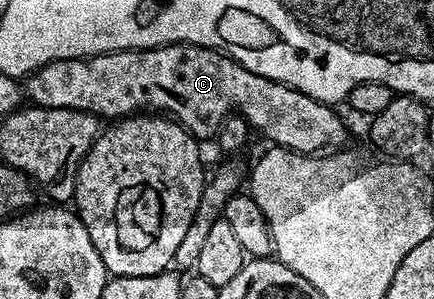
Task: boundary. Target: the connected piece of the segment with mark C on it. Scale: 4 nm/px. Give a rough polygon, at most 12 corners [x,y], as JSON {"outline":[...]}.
{"outline":[[185,42],[59,58],[34,105],[158,112],[199,140],[236,114],[296,154],[347,138],[328,103]]}

